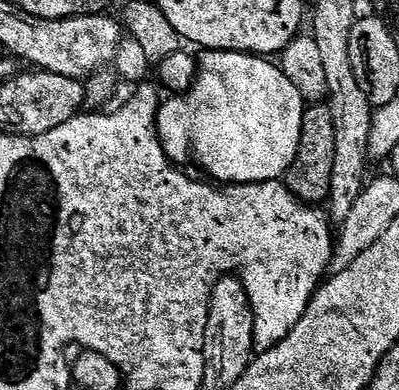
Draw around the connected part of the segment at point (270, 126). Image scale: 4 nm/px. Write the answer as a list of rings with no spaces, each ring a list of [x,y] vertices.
[[[207,51],[204,54],[203,68],[198,68],[197,78],[192,82],[188,91],[176,94],[171,100],[164,102],[159,108],[159,140],[163,143],[163,148],[167,150],[168,155],[178,156],[178,151],[191,151],[191,155],[211,173],[217,173],[223,178],[228,179],[226,182],[231,185],[240,183],[270,183],[279,181],[284,178],[296,166],[300,158],[300,147],[302,145],[302,127],[303,114],[305,110],[305,100],[303,95],[297,89],[297,85],[287,74],[284,73],[282,66],[275,67],[270,58],[249,55],[245,51]]]

